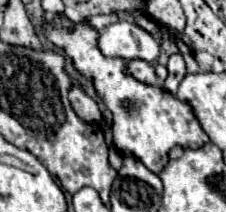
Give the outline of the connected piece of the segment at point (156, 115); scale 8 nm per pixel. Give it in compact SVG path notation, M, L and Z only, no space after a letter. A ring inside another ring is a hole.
M56 16L44 26L44 32L54 46L62 48L74 60L78 72L94 80L96 92L106 100L106 106L114 114L112 132L114 132L116 150L120 154L138 156L138 160L142 160L142 164L150 172L160 174L160 170L164 170L164 166L168 164L168 152L174 146L194 150L208 142L206 132L200 128L198 120L194 118L186 102L178 100L168 92L162 92L158 86L142 84L136 78L124 74L124 60L102 56L102 52L96 46L96 38L98 38L96 30L92 30L82 22L74 24L64 16Z

